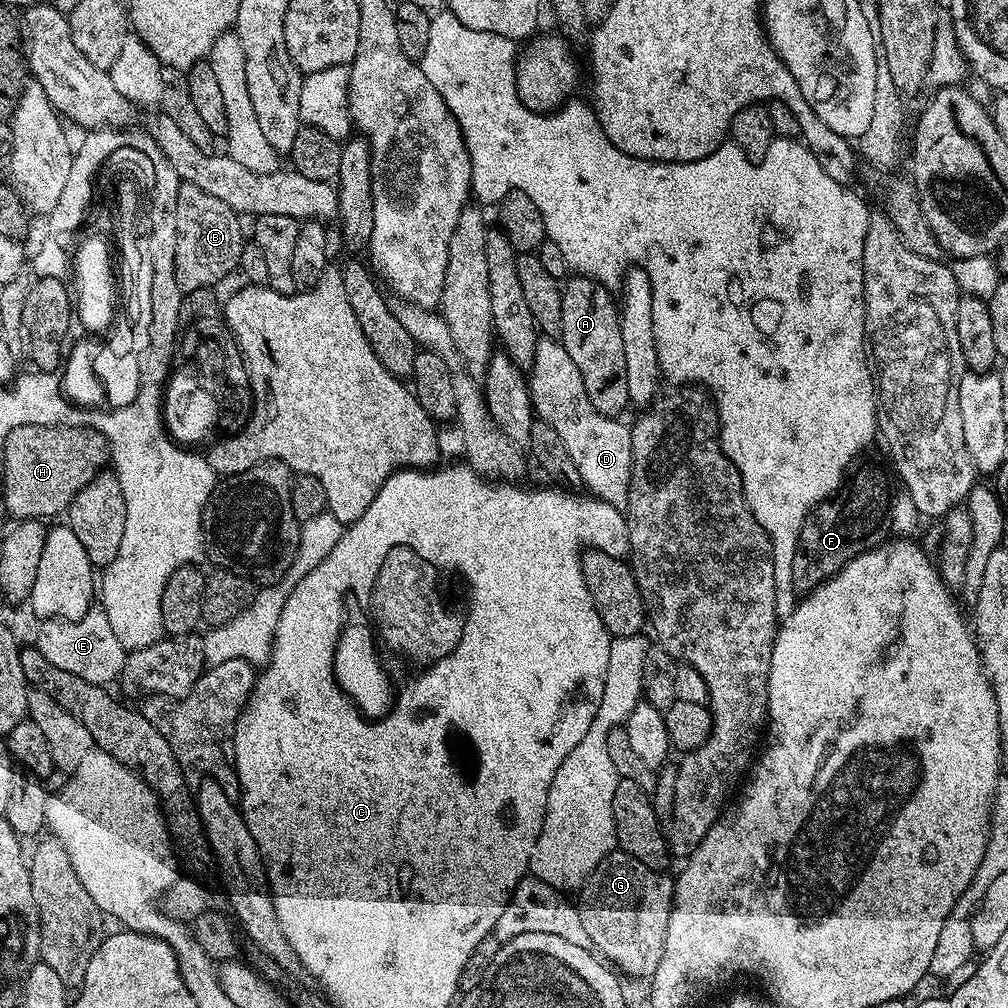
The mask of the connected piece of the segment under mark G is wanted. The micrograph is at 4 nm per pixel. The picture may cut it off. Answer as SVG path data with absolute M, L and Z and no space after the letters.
M614 850L605 860L600 863L597 868L588 876L584 887L579 889L578 896L580 902L575 905L580 924L586 934L590 936L590 942L596 952L600 951L602 955L608 960L613 960L618 967L622 968L630 976L644 976L644 978L651 978L654 970L658 970L658 962L662 960L662 950L666 946L666 922L670 922L670 910L672 909L672 894L674 891L673 877L664 872L655 872L650 866L642 866L642 862L638 862L638 858L634 858L625 852Z

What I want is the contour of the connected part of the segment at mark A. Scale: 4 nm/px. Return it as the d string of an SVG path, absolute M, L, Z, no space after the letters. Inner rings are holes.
M573 275L562 288L562 326L558 339L574 366L578 366L578 374L582 374L590 406L603 416L623 417L623 412L630 408L630 389L626 386L620 309L613 293L596 280Z

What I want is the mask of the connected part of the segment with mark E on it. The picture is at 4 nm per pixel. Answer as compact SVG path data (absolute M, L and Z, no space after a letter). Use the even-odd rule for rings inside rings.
M94 606L82 618L77 620L41 619L37 626L34 646L50 662L50 666L59 666L70 674L82 678L85 682L108 686L119 681L124 665L126 649L118 642L114 630L110 627L110 618L106 618L103 608Z

